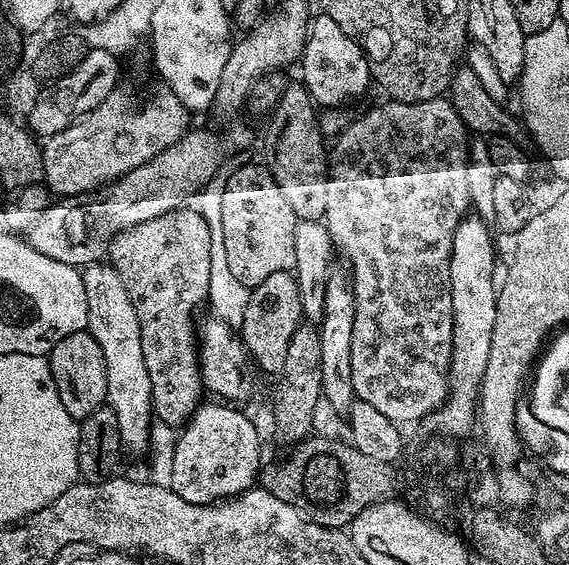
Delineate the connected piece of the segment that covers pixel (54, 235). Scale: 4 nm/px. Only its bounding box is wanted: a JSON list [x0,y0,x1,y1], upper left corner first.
[26,129,251,268]

